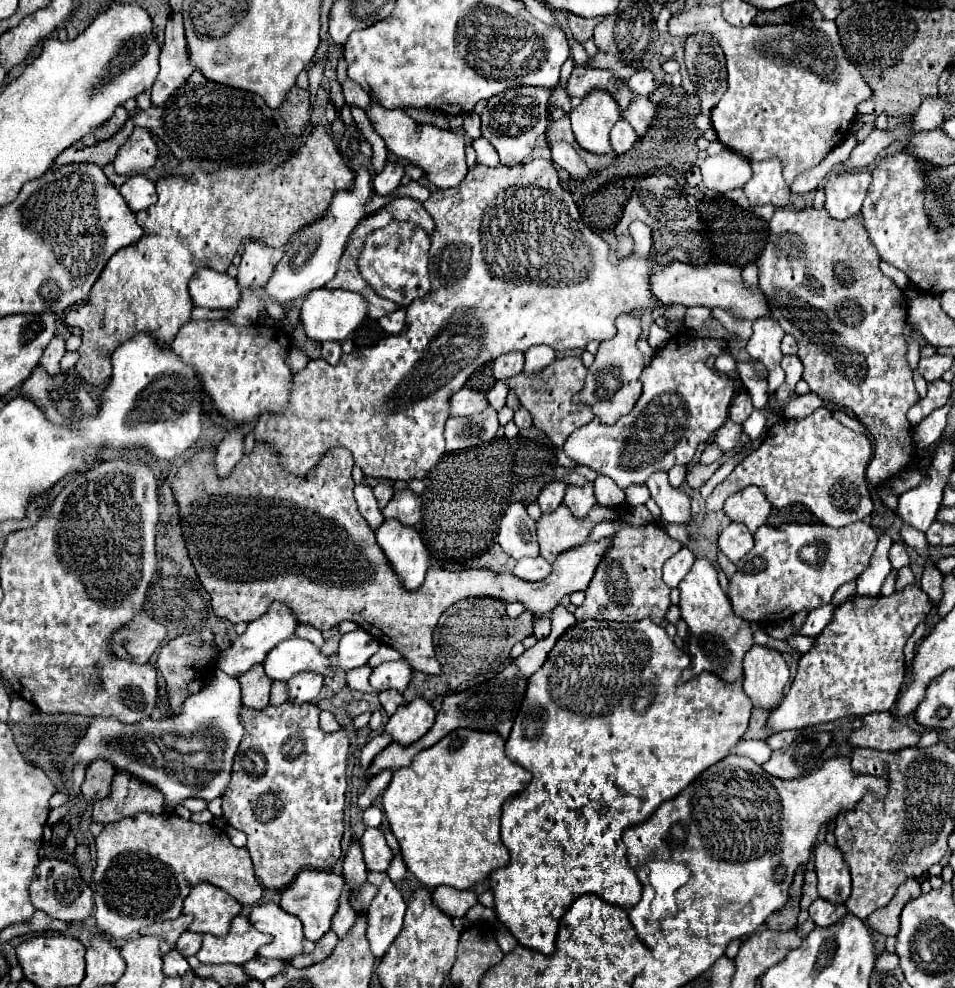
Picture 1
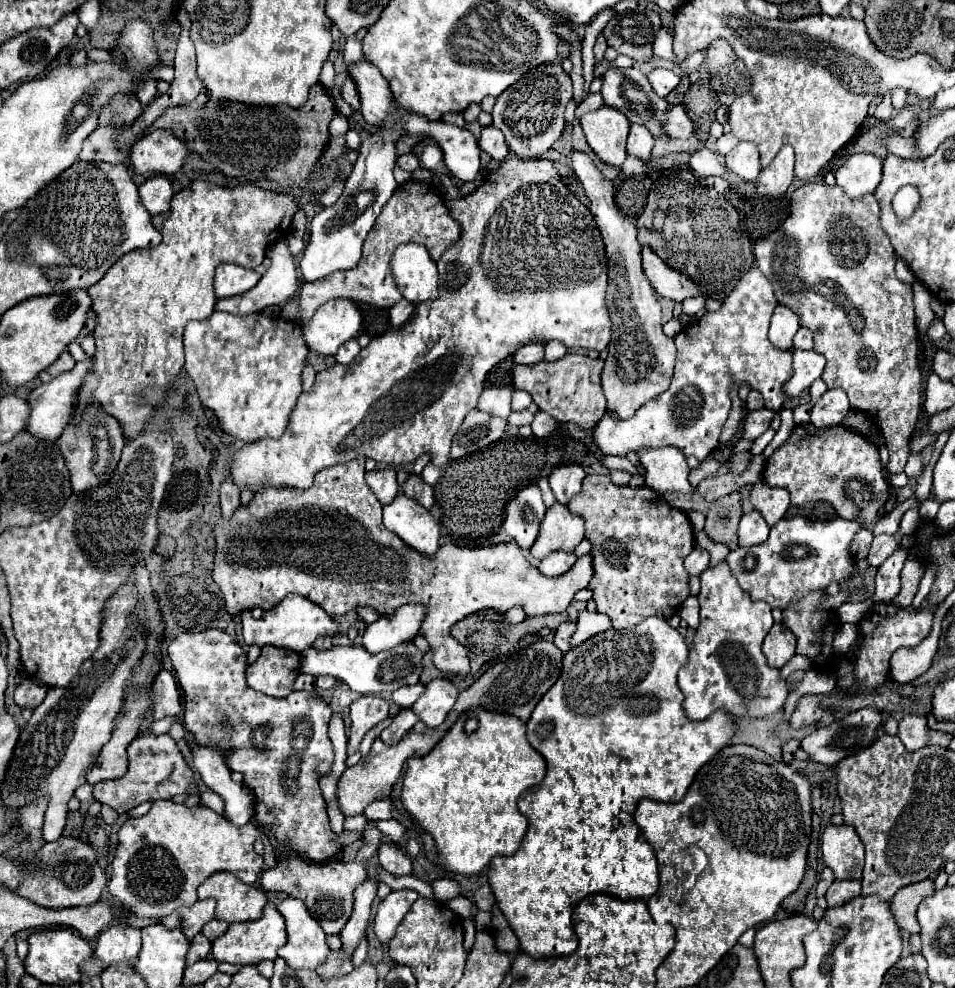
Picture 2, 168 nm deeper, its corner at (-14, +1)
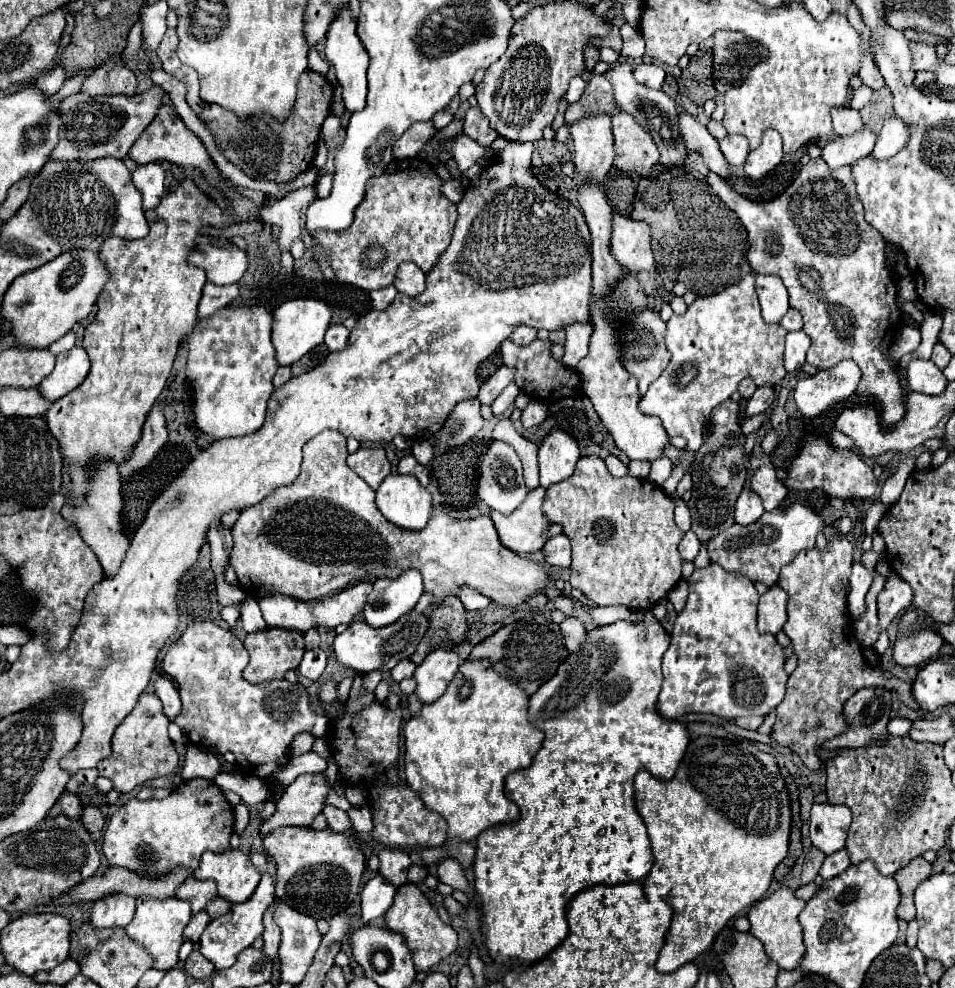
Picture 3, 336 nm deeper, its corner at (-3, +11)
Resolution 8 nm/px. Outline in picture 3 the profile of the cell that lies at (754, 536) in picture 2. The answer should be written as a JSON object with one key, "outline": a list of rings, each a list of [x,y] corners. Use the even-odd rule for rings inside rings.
{"outline":[[[745,488],[735,504],[735,522],[741,526],[747,526],[749,522],[757,522],[761,514],[763,514],[761,498],[755,492]]]}

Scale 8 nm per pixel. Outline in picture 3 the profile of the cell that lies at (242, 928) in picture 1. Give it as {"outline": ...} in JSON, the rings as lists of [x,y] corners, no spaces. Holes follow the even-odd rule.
{"outline":[[[257,850],[257,852],[251,854],[251,860],[253,860],[253,866],[261,872],[261,882],[257,886],[255,894],[247,902],[243,902],[243,904],[233,904],[231,910],[225,916],[219,916],[219,918],[211,920],[207,924],[207,928],[205,928],[205,932],[199,938],[199,952],[207,960],[211,960],[217,970],[223,970],[223,968],[233,966],[237,954],[241,950],[249,948],[259,936],[263,936],[263,930],[265,930],[263,928],[263,914],[275,902],[275,880],[267,872],[267,858],[263,856],[261,850]]]}

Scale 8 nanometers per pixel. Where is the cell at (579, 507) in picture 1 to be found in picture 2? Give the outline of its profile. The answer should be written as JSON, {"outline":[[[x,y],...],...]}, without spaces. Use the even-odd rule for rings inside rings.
{"outline":[[[590,474],[582,482],[582,490],[568,502],[568,510],[576,516],[584,518],[586,538],[592,542],[592,568],[594,578],[590,580],[588,588],[594,592],[594,602],[598,606],[598,612],[610,616],[612,626],[616,630],[630,628],[640,624],[642,620],[650,616],[662,616],[670,618],[674,616],[682,602],[690,596],[688,580],[690,574],[682,566],[684,558],[694,550],[694,534],[692,524],[684,512],[678,508],[672,508],[662,494],[654,492],[652,488],[640,486],[614,486],[610,482],[610,476],[606,474]]]}

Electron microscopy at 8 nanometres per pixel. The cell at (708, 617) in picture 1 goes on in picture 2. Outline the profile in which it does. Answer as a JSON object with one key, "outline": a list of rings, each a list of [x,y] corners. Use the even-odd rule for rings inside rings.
{"outline":[[[720,562],[716,568],[708,568],[700,574],[702,588],[698,594],[700,600],[700,626],[696,628],[688,662],[678,670],[678,686],[684,694],[684,712],[690,720],[704,720],[714,710],[726,710],[738,718],[766,718],[782,710],[788,698],[788,682],[780,676],[778,668],[770,668],[762,654],[762,640],[772,628],[772,608],[762,600],[752,600],[748,592],[740,588],[734,580],[726,562]]]}

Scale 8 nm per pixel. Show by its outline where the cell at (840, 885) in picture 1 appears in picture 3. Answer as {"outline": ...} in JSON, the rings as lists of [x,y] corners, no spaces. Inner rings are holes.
{"outline":[[[813,804],[811,808],[811,842],[825,856],[845,848],[851,824],[851,810],[841,804]]]}

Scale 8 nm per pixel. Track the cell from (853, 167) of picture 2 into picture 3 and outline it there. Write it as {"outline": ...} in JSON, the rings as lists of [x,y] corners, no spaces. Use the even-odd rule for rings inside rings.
{"outline":[[[865,128],[853,136],[839,136],[839,138],[829,140],[823,146],[821,158],[827,162],[827,166],[831,170],[837,170],[843,166],[853,166],[857,160],[871,154],[875,140],[877,140],[877,136],[869,128]]]}

